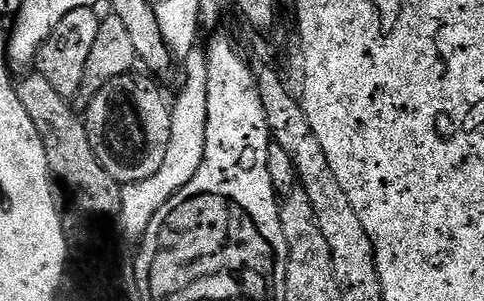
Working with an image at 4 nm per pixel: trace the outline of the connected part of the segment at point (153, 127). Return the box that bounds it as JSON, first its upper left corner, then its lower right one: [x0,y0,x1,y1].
[86,71,171,186]

